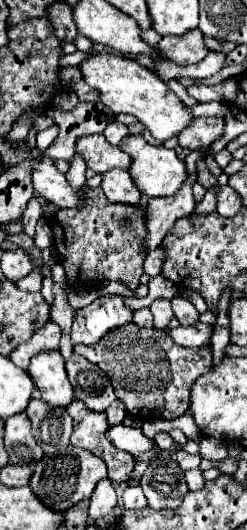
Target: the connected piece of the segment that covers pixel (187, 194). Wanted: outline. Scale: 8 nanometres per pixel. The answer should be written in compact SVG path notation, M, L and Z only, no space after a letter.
M193 150L187 158L185 158L185 170L187 170L187 180L181 184L179 192L175 192L173 196L167 198L155 198L155 200L147 200L145 212L147 212L147 250L153 250L155 246L159 246L163 242L163 238L169 234L171 224L175 224L175 220L189 216L195 208L195 200L193 200L193 192L191 186L197 180L197 162L205 160L207 156L211 156L211 150Z

